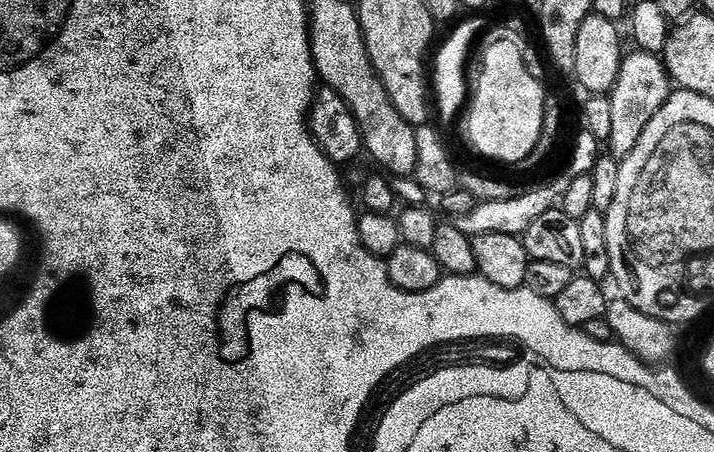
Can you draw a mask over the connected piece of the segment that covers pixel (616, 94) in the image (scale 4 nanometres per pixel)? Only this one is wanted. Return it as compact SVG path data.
M628 52L623 57L617 80L610 91L611 133L607 143L626 144L629 149L634 148L647 124L659 113L669 95L670 77L663 59L654 52Z

